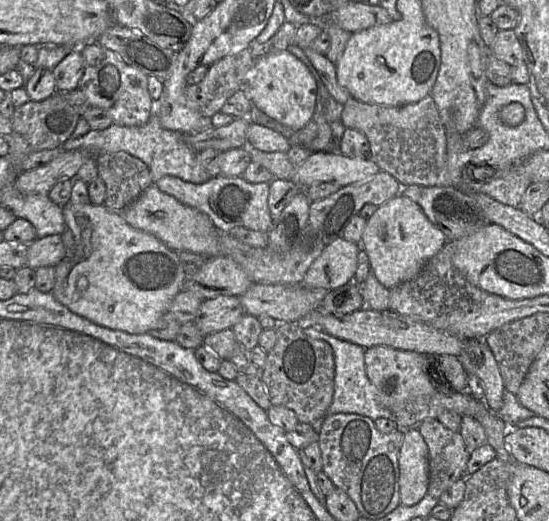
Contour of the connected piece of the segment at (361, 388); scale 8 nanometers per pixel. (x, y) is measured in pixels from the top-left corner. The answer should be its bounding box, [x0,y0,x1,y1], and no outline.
[303,323,395,433]

